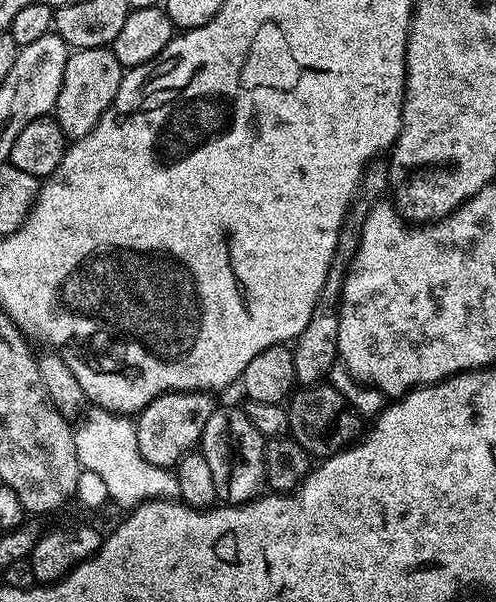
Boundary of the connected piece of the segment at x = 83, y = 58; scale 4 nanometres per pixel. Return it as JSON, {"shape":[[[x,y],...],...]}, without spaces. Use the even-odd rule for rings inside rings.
{"shape":[[[111,46],[73,50],[69,54],[54,110],[54,118],[58,121],[65,140],[81,139],[98,123],[102,113],[106,113],[106,109],[114,101],[125,70],[118,57],[114,57]]]}

